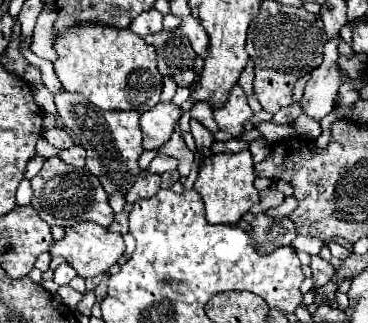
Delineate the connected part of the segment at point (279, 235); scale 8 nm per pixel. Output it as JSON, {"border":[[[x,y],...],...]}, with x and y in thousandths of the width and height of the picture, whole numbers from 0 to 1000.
{"border":[[[663,663],[663,687],[679,693],[690,743],[696,743],[696,780],[707,793],[723,793],[745,780],[761,762],[783,762],[799,731],[804,706],[783,675],[734,675],[723,663]]]}

